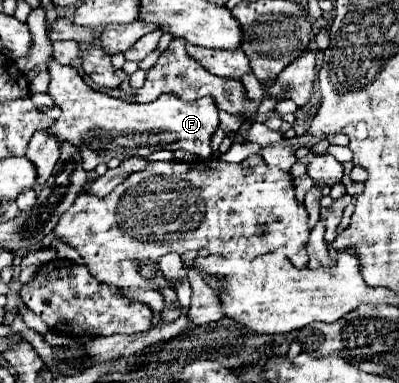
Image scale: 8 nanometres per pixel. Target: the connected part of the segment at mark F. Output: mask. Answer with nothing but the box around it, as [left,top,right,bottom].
[47,60,219,171]

